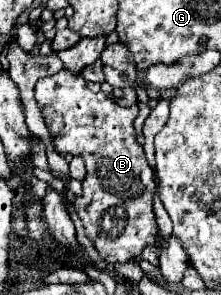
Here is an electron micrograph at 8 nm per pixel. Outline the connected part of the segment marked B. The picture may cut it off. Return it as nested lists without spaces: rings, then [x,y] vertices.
[[[61,69],[55,75],[43,77],[35,85],[35,99],[39,109],[51,107],[63,115],[63,129],[59,135],[53,137],[55,149],[59,155],[79,155],[85,161],[85,179],[81,181],[83,193],[75,195],[73,201],[67,199],[65,195],[65,207],[73,207],[75,213],[79,215],[85,235],[93,241],[97,253],[107,261],[107,263],[125,263],[131,259],[137,259],[145,247],[157,243],[157,217],[153,213],[153,195],[155,195],[155,173],[153,167],[147,163],[143,145],[137,141],[137,131],[135,131],[135,117],[137,117],[137,105],[123,107],[119,105],[111,95],[99,91],[93,93],[87,89],[85,79],[81,75],[71,73],[69,69]]]

